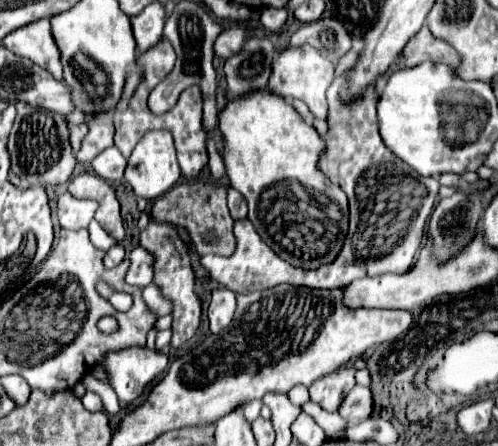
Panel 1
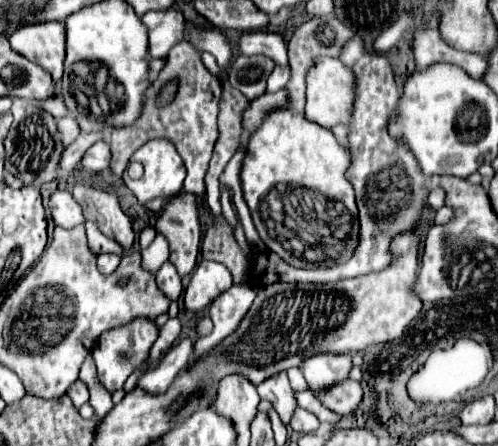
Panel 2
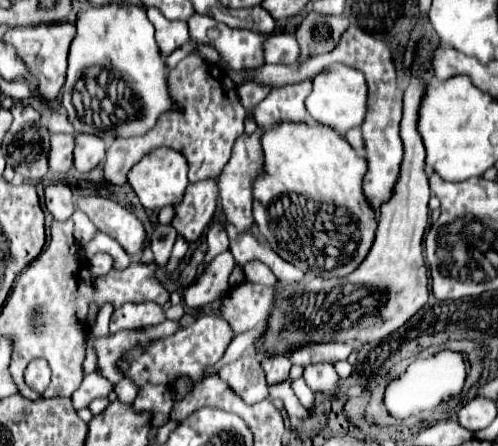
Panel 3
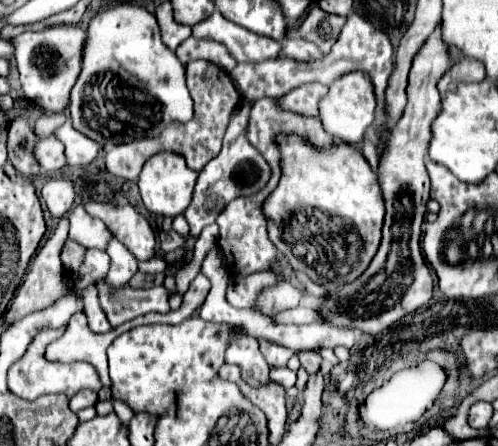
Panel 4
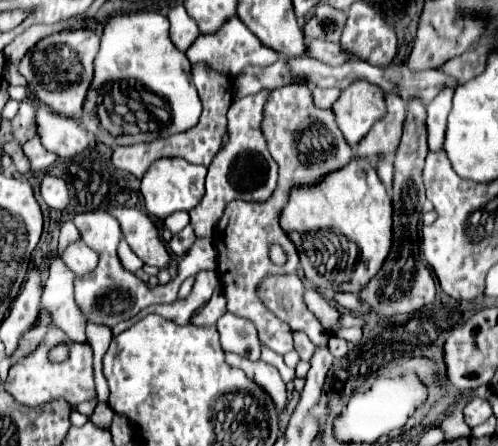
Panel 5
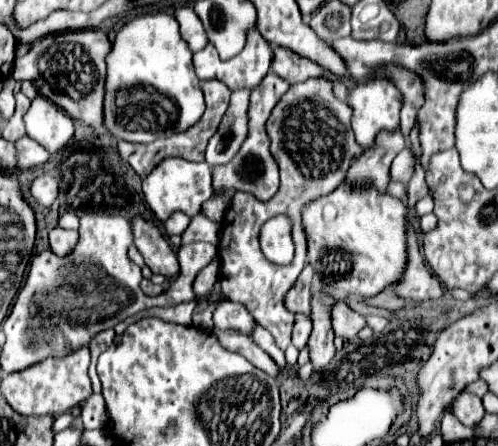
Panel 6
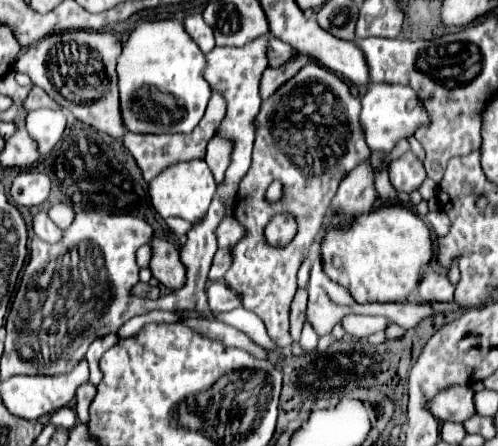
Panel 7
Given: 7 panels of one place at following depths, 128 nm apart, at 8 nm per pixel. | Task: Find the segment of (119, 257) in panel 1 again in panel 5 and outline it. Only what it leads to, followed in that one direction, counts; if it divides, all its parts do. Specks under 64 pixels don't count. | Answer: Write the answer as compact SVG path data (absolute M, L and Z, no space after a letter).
M82 240L68 244L62 252L58 252L58 258L68 268L78 268L76 276L82 276L84 272L92 272L92 268L96 268L96 264L98 264L96 252L92 252Z

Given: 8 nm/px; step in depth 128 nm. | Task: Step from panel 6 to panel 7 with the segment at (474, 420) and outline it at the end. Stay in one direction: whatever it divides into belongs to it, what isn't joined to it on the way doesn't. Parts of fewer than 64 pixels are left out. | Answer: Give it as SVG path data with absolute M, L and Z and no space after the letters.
M450 386L428 400L428 410L434 414L434 418L442 422L464 422L472 414L476 414L472 398L474 390L470 386Z

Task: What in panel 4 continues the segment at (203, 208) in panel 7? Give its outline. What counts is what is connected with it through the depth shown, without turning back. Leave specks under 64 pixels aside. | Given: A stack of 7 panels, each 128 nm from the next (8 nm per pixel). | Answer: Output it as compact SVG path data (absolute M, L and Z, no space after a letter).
M160 152L160 154L154 154L144 164L140 178L138 178L138 188L140 188L140 196L148 212L174 218L178 214L184 214L184 210L190 206L196 180L198 180L198 172L188 168L182 156L176 156L174 152Z

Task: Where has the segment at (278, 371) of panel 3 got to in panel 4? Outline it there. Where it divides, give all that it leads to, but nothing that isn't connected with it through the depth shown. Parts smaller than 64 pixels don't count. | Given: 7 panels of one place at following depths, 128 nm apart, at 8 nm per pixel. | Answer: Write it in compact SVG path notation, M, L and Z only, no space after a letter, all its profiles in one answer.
M258 338L258 342L260 342L260 352L264 354L264 358L266 358L266 362L270 366L286 366L286 362L292 356L292 350L290 348L272 344L272 342L264 340L264 338Z

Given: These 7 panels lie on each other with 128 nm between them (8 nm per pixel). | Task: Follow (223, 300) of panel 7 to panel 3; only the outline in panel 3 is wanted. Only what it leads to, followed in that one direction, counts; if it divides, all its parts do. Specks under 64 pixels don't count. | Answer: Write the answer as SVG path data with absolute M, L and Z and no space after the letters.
M256 352L240 356L238 360L234 360L230 364L224 364L218 374L248 404L256 404L256 402L268 398L268 382L266 382L266 376L264 376L264 370L262 370L262 364L260 364Z

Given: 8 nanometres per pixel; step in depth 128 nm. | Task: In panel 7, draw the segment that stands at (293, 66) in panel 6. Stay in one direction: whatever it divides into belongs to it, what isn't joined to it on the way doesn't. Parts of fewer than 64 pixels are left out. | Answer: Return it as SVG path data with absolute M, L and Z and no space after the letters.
M268 36L268 52L266 52L266 58L268 58L270 66L284 64L288 56L292 56L292 48L286 42L282 42L282 40L274 38L274 36Z

